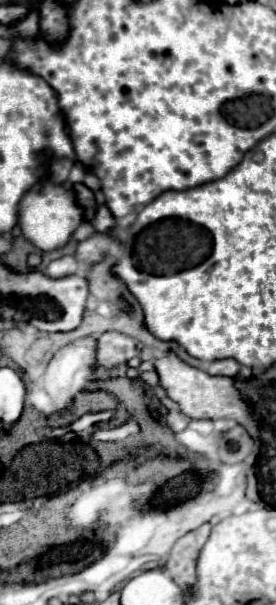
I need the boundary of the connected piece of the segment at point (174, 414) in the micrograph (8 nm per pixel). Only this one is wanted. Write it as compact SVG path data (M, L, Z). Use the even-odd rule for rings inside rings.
M171 408L171 410L169 410L167 424L171 426L173 432L181 432L181 430L185 430L185 428L187 428L187 422L189 422L189 418L185 418L177 408Z

